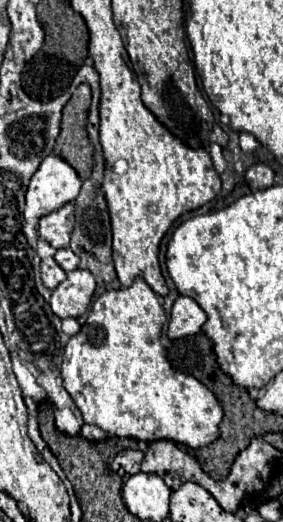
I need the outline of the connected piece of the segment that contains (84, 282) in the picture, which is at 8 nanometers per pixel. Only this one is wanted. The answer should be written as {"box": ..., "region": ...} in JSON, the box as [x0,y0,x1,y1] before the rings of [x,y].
{"box":[50,270,96,318],"region":[[[72,270],[66,280],[52,290],[50,306],[60,318],[78,318],[88,310],[92,294],[96,290],[96,280],[88,270]]]}

